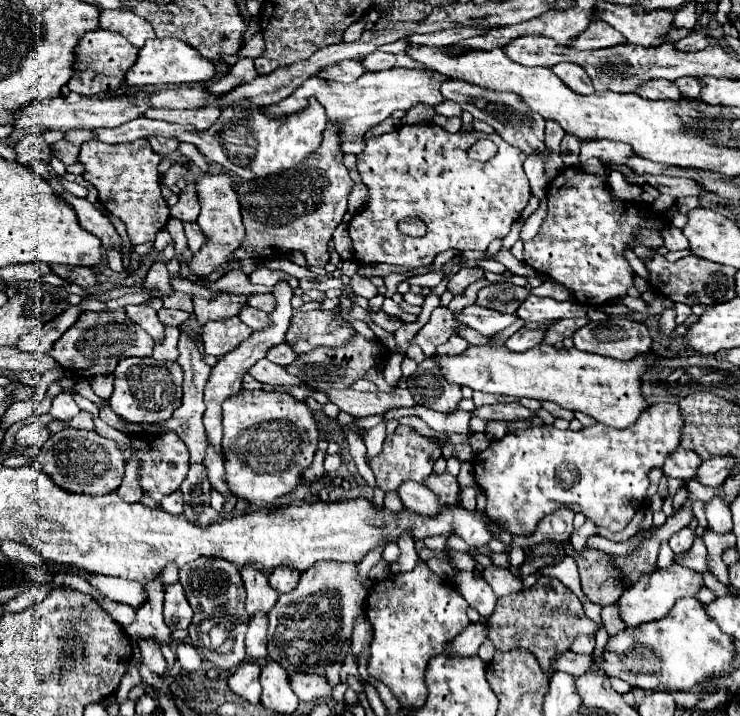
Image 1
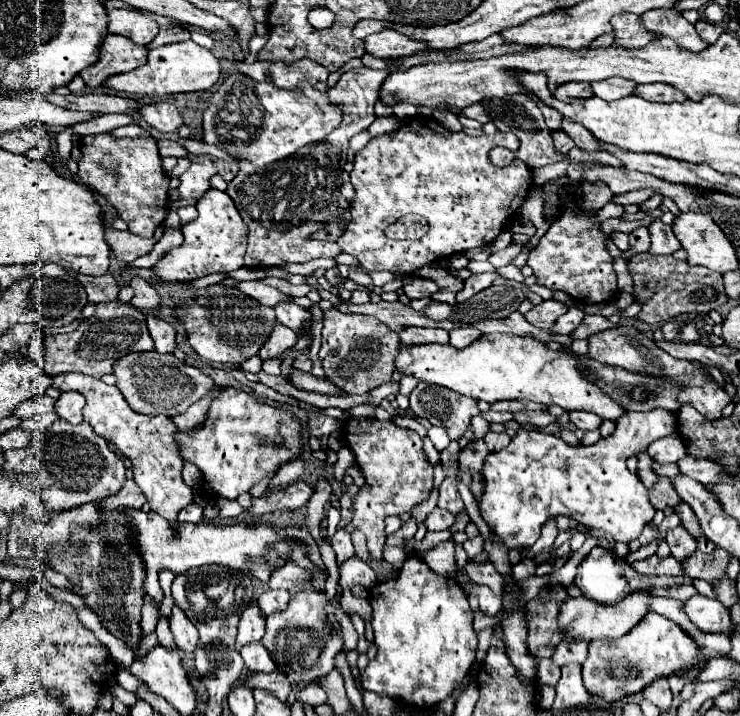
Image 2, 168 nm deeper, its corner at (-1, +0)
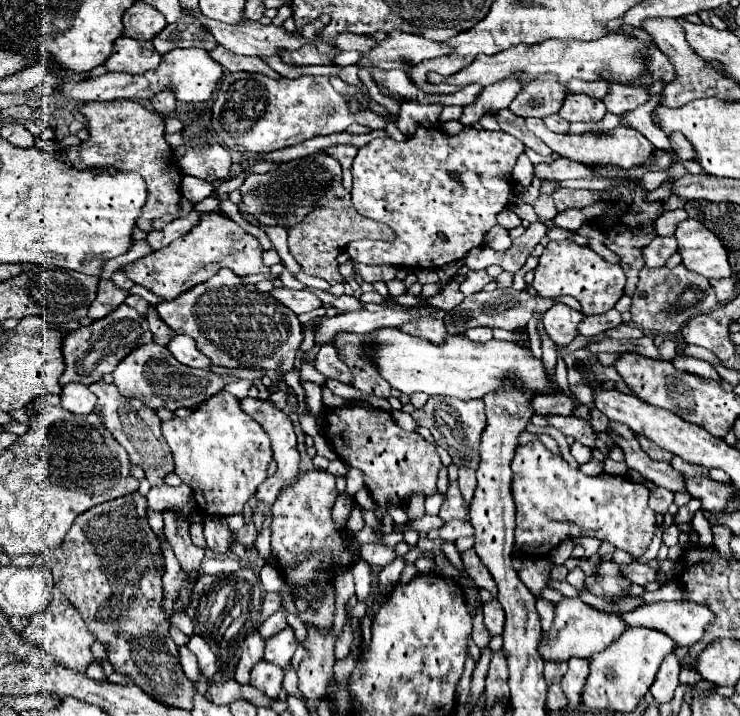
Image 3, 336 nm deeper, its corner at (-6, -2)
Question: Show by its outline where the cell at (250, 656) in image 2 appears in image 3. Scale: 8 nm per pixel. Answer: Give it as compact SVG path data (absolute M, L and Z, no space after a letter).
M264 658L252 668L250 674L250 682L270 698L278 698L282 688L282 678L284 678L284 670L272 662L266 662Z

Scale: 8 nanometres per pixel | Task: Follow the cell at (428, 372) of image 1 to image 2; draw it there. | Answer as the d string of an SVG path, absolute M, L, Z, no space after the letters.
M419 382L409 402L417 416L429 420L433 426L443 426L451 440L461 440L471 428L471 418L479 414L475 398L459 396L437 384Z

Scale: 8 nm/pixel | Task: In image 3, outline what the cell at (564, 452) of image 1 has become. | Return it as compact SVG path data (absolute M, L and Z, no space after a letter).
M540 440L518 446L512 458L512 498L516 504L516 548L526 554L546 556L552 550L550 522L578 524L588 532L586 536L608 540L634 558L646 552L656 530L656 514L648 506L644 484L632 484L622 476L606 473L588 478L580 470L572 470L560 454L550 452Z

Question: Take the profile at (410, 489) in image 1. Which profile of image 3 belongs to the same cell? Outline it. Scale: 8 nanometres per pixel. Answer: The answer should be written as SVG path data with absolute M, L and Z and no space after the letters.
M450 520L446 522L442 528L440 528L440 538L442 540L448 540L448 542L456 542L458 538L462 536L472 536L474 530L472 530L472 524L466 520Z

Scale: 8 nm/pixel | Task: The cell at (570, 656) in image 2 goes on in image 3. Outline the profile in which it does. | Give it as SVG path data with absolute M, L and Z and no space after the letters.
M546 662L544 664L544 678L548 684L552 682L560 682L560 678L566 674L568 670L568 662Z

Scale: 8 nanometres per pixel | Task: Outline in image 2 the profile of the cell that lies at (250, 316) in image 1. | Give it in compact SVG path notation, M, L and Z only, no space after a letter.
M275 324L271 336L267 338L265 346L263 346L261 352L259 352L259 358L261 358L261 360L279 358L285 350L289 350L289 348L293 348L293 346L297 344L295 338L297 338L297 334L295 334L291 328L283 326L283 324Z

